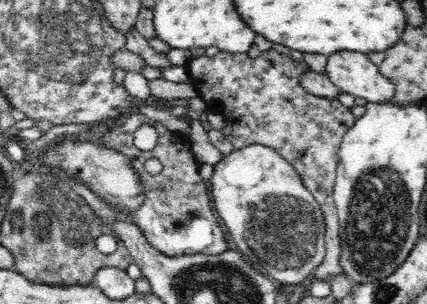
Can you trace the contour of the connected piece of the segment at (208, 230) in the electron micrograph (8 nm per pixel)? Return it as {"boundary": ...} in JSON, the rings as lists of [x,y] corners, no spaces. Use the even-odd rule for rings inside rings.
{"boundary":[[[135,113],[125,116],[125,123],[113,131],[104,134],[100,142],[124,156],[131,162],[134,170],[141,178],[144,200],[142,206],[134,212],[128,212],[126,220],[130,220],[142,231],[144,238],[158,251],[166,256],[193,254],[211,254],[218,256],[228,250],[224,232],[218,224],[218,218],[212,214],[208,186],[199,173],[198,161],[191,150],[191,144],[184,140],[176,140],[170,129],[162,123]],[[143,124],[156,128],[159,140],[153,150],[142,152],[134,145],[134,132]],[[158,158],[162,170],[156,175],[146,172],[146,160]]]}

